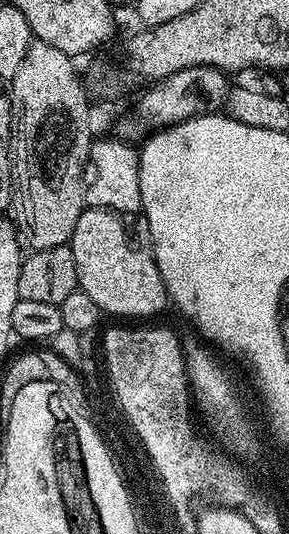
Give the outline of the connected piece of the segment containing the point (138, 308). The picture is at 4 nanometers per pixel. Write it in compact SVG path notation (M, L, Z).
M84 207L81 218L77 218L77 226L73 230L69 246L73 250L73 262L77 262L77 278L79 288L97 302L104 313L112 312L115 316L155 316L163 307L168 307L167 287L163 284L161 274L157 270L155 253L148 241L134 236L127 229L122 215L109 212L105 208Z

